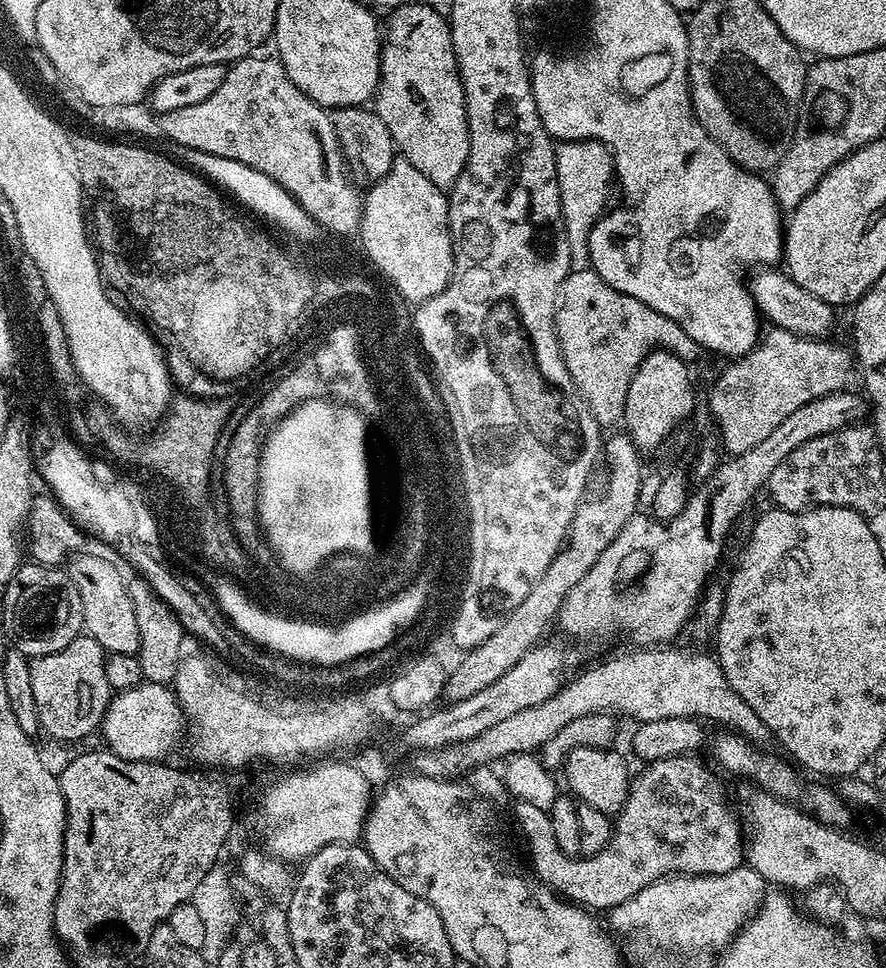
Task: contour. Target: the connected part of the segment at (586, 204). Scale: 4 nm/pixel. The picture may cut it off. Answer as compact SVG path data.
M565 140L555 145L556 177L560 187L560 209L564 215L566 238L570 242L572 271L589 267L588 243L590 230L609 207L608 195L614 192L612 154L599 140Z

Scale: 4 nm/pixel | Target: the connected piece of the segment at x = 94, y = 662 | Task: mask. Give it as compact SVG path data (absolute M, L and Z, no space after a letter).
M81 634L70 642L70 646L62 646L54 654L35 657L30 663L30 686L34 690L34 703L38 706L38 718L41 729L49 732L56 740L80 740L83 736L95 733L104 721L108 703L114 695L110 682L107 681L106 653L99 642L92 636Z

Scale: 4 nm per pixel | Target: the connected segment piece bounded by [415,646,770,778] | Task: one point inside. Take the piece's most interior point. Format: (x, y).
(661, 682)

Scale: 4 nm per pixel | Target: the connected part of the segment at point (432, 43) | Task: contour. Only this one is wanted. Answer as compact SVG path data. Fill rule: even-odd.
M406 2L402 6L391 9L388 28L382 32L380 49L380 85L376 88L374 111L382 122L386 122L386 130L390 130L390 138L395 144L397 153L414 166L434 186L451 190L454 182L458 182L458 174L466 166L466 158L470 154L470 130L468 115L464 101L464 87L460 81L458 62L452 45L452 29L449 21L436 8L428 4L412 4Z

